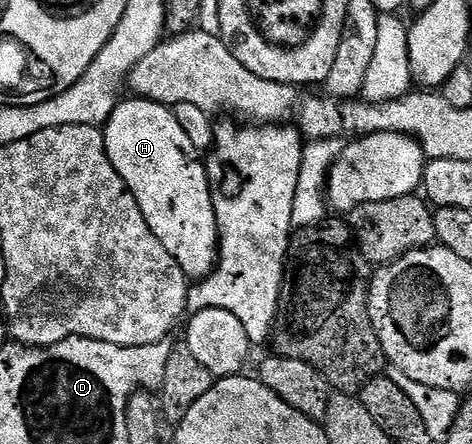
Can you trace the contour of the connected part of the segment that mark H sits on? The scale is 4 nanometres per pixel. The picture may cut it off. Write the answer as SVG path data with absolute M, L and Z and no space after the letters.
M119 100L104 126L108 159L112 167L116 167L120 179L124 179L128 191L132 191L136 203L140 203L140 211L144 211L144 219L148 219L148 227L152 227L152 235L156 235L156 239L164 243L168 255L180 263L187 279L197 283L218 264L218 224L203 158L199 149L192 147L192 139L188 139L184 127L176 123L173 108L154 101L129 100Z

